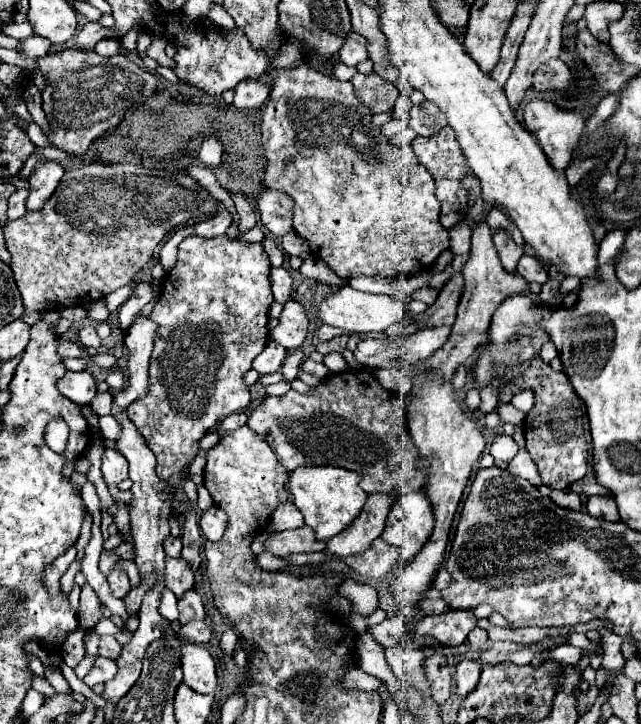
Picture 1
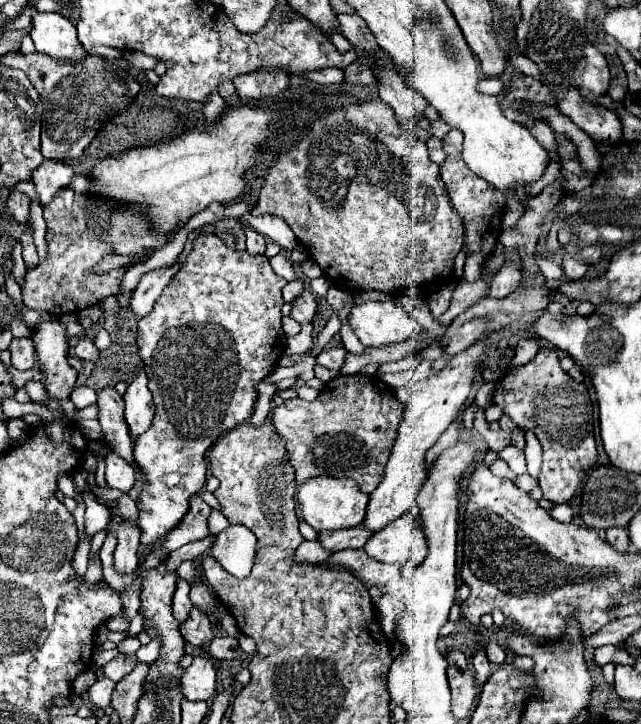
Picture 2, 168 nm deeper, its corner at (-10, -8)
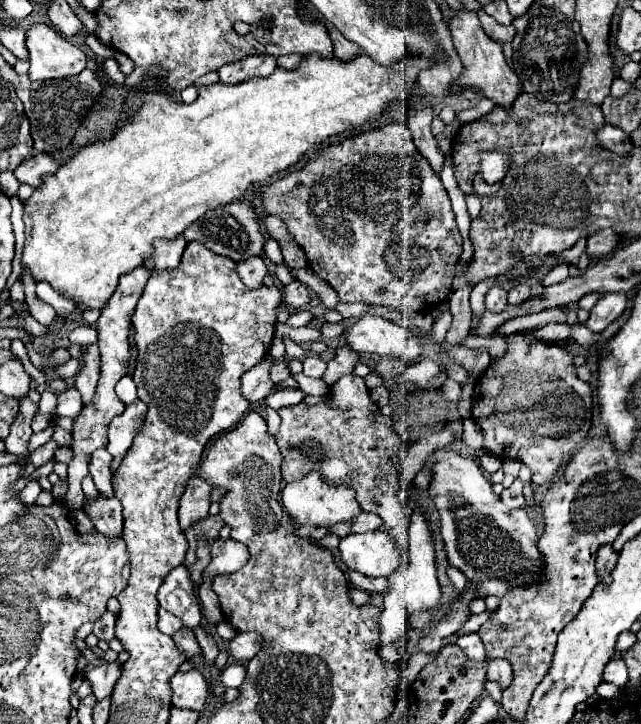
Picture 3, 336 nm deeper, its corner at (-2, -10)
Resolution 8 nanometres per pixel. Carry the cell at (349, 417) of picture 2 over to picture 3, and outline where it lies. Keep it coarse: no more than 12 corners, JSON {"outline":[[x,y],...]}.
{"outline":[[340,377],[328,403],[282,407],[282,477],[318,471],[358,493],[386,529],[394,491],[374,491],[398,453],[392,417],[362,377]]}

